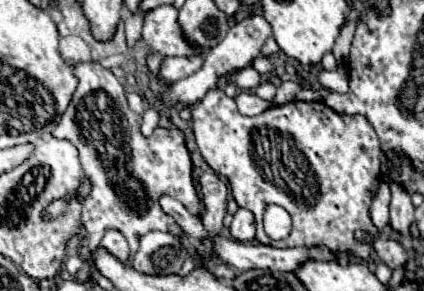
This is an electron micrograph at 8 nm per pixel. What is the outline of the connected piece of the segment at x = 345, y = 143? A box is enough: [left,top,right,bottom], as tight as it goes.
[188,88,380,260]

